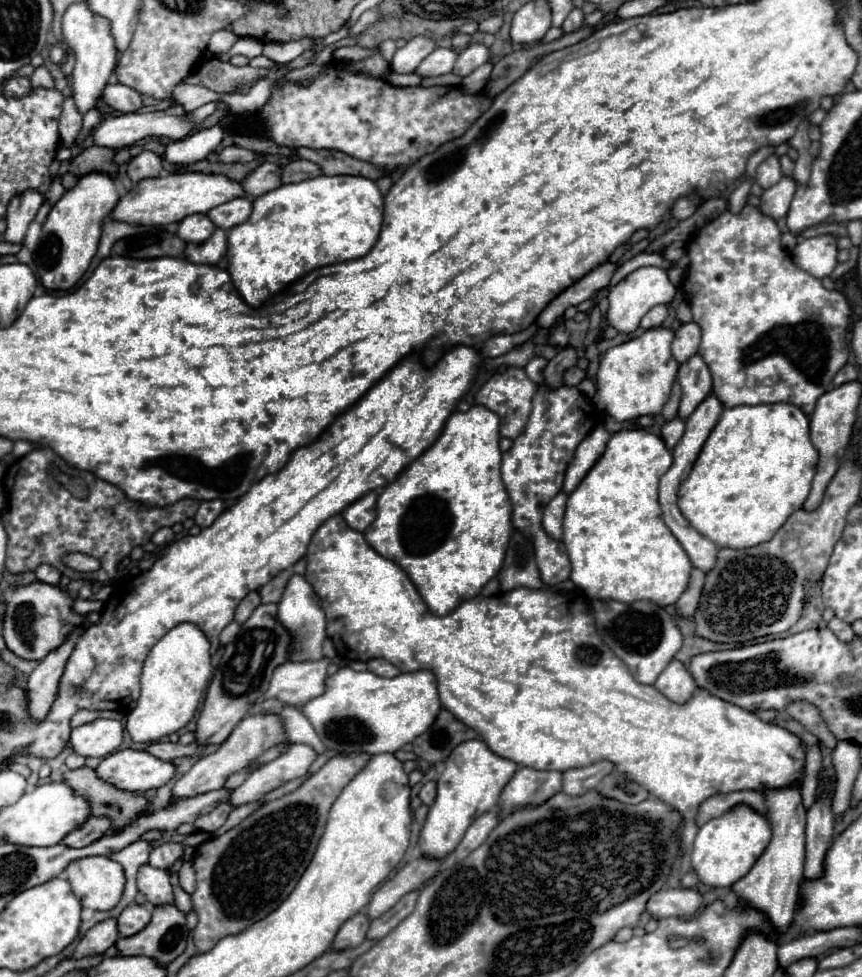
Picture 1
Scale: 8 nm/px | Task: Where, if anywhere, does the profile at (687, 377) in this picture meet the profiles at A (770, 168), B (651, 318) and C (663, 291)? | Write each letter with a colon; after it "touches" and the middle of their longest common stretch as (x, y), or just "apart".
A: apart
B: apart
C: apart

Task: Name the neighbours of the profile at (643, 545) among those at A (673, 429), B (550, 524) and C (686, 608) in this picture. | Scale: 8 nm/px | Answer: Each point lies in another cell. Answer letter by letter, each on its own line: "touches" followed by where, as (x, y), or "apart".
A: touches (665, 443)
B: touches (563, 516)
C: touches (685, 588)

